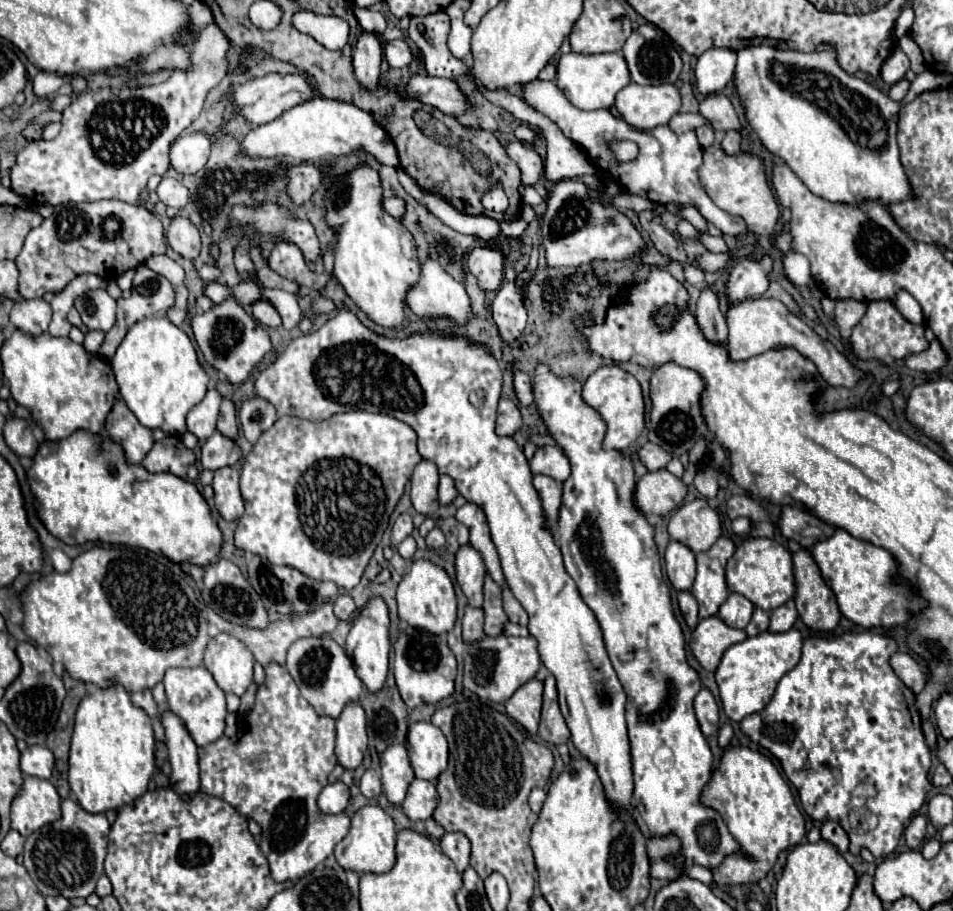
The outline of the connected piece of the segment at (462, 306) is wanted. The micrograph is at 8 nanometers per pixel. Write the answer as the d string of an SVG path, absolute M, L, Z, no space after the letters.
M427 259L425 265L421 267L421 277L419 277L419 283L409 291L407 295L407 305L411 309L413 315L417 315L419 319L427 321L427 319L439 319L439 317L447 317L447 319L453 319L455 323L461 323L465 325L473 313L471 313L471 301L469 301L469 295L465 291L465 285L457 283L451 275L445 273L445 269L439 265L439 261L435 259Z

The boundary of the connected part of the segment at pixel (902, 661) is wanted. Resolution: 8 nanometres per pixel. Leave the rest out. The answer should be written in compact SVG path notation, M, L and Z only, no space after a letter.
M895 653L891 659L889 659L895 675L913 691L913 693L919 693L925 685L925 675L919 667L919 663L907 655L907 653Z

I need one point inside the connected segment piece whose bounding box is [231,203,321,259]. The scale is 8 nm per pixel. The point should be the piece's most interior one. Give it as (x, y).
(269, 218)

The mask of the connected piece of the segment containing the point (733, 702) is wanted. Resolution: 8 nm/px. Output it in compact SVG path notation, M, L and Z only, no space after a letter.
M789 629L785 633L765 631L757 637L747 637L745 641L729 647L723 653L723 659L715 671L725 715L731 721L741 721L747 715L761 713L765 705L771 701L781 677L799 663L801 645L803 645L801 633L797 629Z

